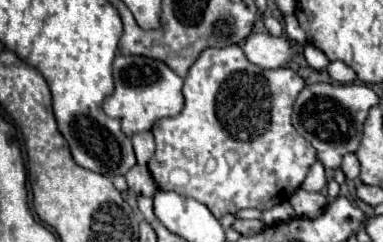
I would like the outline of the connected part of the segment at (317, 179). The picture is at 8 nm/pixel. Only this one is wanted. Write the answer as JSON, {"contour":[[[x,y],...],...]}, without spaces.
{"contour":[[[317,160],[317,162],[313,164],[313,168],[309,168],[307,178],[303,180],[301,188],[303,188],[303,190],[309,190],[309,192],[319,192],[319,190],[325,188],[325,186],[327,186],[325,168],[323,168],[323,164]]]}

